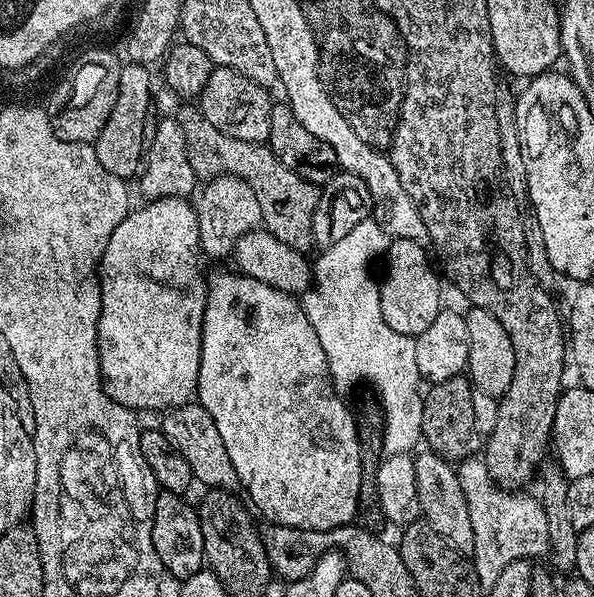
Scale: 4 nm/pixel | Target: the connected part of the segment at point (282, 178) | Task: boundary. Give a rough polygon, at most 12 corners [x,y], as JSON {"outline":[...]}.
{"outline":[[178,112],[197,180],[250,185],[262,227],[304,253],[320,187],[271,147],[238,141]]}

